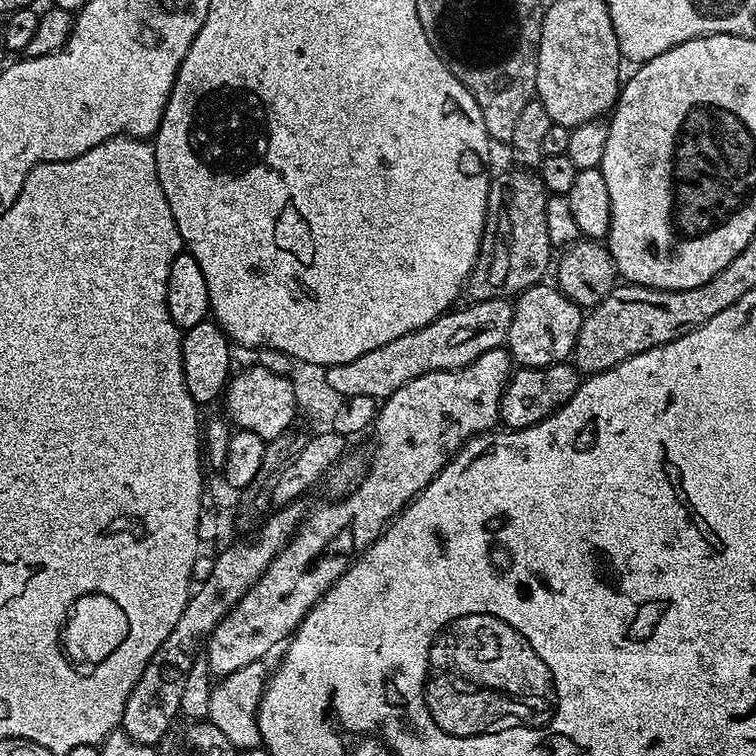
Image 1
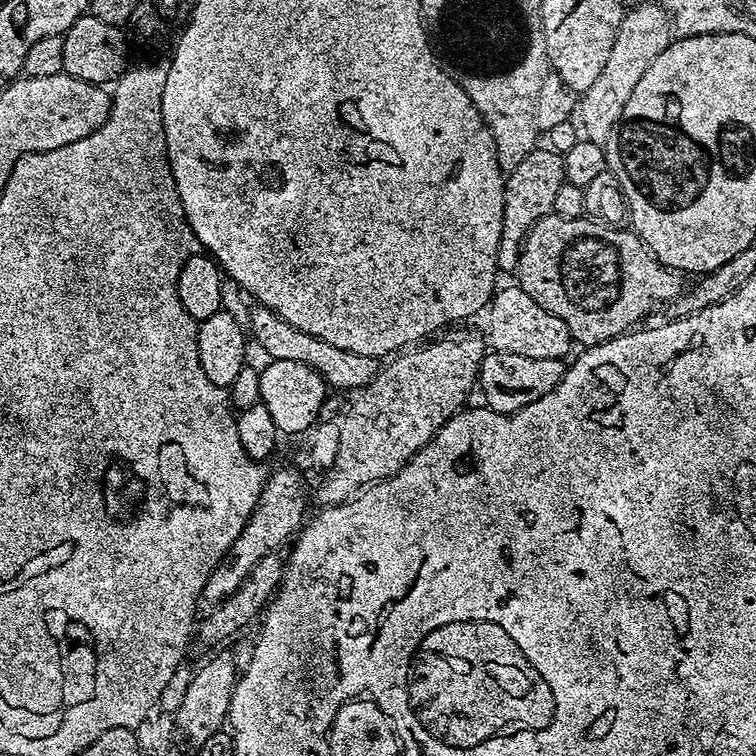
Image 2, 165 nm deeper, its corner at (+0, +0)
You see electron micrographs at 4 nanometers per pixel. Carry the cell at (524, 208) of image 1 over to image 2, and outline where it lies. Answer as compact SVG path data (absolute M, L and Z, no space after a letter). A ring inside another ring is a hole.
M537 146L530 154L526 154L526 158L514 171L507 173L504 181L502 234L498 242L496 259L496 267L501 273L515 273L516 264L520 260L520 250L524 247L524 239L542 217L552 212L554 198L558 195L558 186L565 182L564 157L548 146Z

